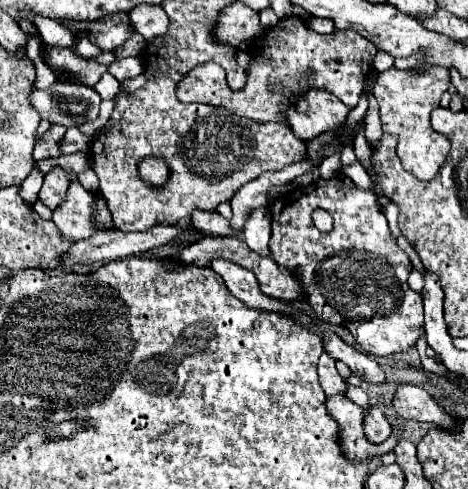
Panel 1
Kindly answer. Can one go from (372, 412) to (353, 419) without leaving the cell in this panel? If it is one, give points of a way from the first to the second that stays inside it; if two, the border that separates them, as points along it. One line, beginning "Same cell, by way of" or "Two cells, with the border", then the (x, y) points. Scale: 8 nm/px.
Two cells, with the border (364, 409), (363, 428), (369, 442), (373, 445), (385, 443), (385, 440), (392, 434), (392, 430)

